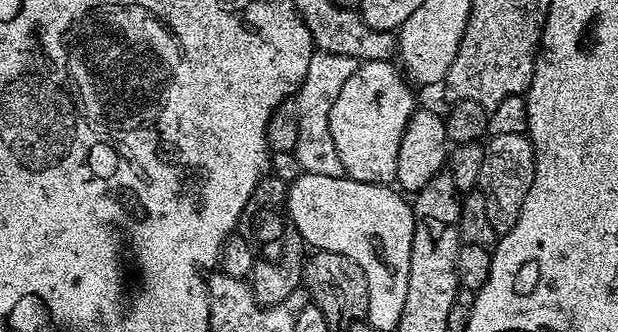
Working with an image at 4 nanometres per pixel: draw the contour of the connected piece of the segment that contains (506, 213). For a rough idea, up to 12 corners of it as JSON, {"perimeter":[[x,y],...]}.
{"perimeter":[[527,134],[483,143],[479,189],[499,236],[522,212],[536,171]]}

